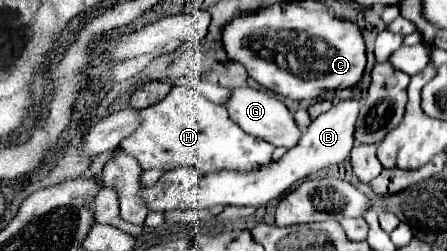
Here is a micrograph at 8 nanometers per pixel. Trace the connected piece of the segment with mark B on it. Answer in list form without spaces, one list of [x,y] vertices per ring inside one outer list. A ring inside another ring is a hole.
[[[359,99],[341,101],[339,105],[331,107],[327,113],[323,113],[311,121],[311,125],[303,133],[299,145],[289,149],[279,161],[267,163],[261,169],[251,169],[251,173],[219,171],[219,173],[205,173],[203,175],[197,169],[179,167],[179,169],[167,171],[153,187],[142,189],[139,195],[145,199],[145,204],[151,211],[173,211],[173,209],[181,209],[181,207],[199,211],[211,209],[215,205],[221,205],[221,207],[227,207],[227,205],[251,205],[251,207],[267,205],[269,201],[285,195],[297,181],[307,179],[307,175],[317,173],[317,171],[327,169],[327,167],[333,167],[333,165],[339,165],[339,163],[349,159],[359,107],[361,107]],[[163,185],[167,185],[169,193],[163,191],[163,199],[161,199],[161,187]]]

